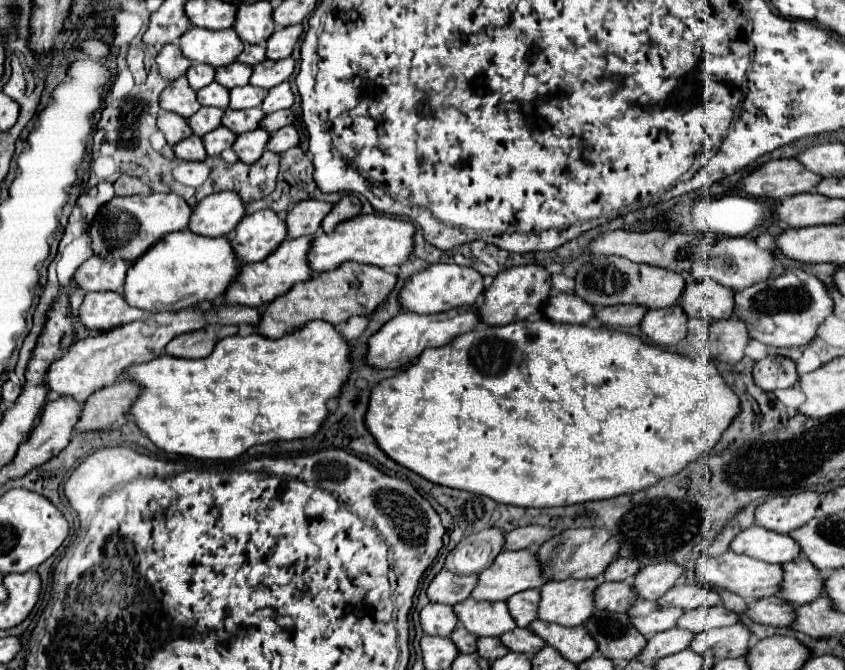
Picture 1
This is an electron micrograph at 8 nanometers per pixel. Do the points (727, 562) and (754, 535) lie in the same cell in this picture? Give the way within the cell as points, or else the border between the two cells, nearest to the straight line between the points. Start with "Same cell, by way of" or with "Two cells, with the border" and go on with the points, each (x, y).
Two cells, with the border (733, 552), (757, 558), (757, 560), (762, 560), (769, 564), (781, 565)

